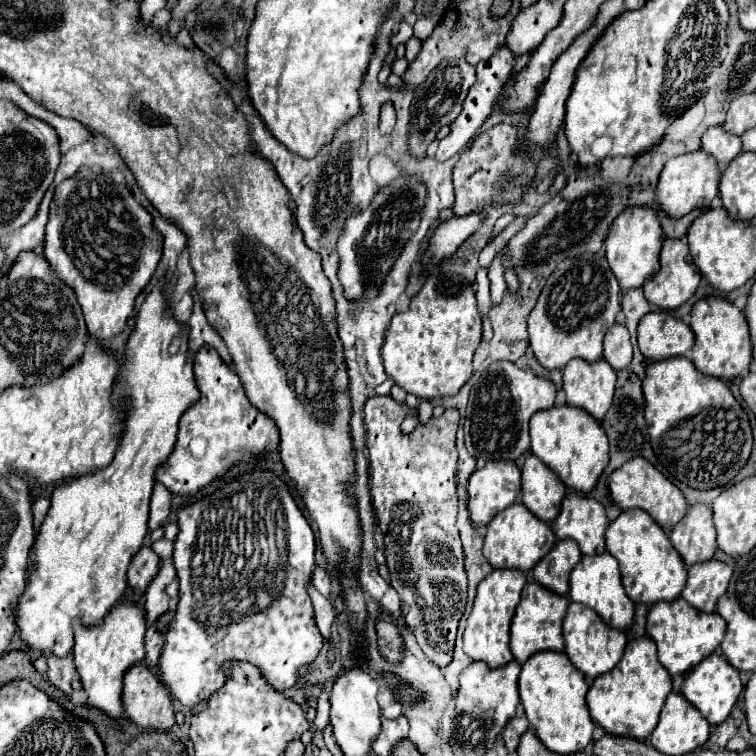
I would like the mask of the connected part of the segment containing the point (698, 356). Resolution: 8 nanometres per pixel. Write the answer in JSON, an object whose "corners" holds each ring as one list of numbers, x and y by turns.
{"corners":[[708,296,698,300,692,306,690,328,696,334,696,344,690,352,690,360,702,374,716,376,722,380,732,380,748,372,748,366,752,362,748,324,744,320,744,314,732,302,720,296]]}

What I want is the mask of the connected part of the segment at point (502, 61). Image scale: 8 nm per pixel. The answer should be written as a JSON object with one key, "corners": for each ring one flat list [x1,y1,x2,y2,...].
{"corners":[[500,46,492,58,484,60,484,62,478,62,476,66,476,84,472,86,472,90,468,92,468,98,464,100,464,108,460,112,460,116,456,118,456,122,450,126,450,134,438,142,438,150,434,154,434,160,438,162,444,162,448,158,452,158,454,154,458,154,462,148,466,148,466,144,476,136,476,132,480,130,480,126,484,124,484,120,492,114,494,110,494,104,498,102,498,96,504,88,504,84,508,82,510,74,512,74,512,68,514,68,514,60,516,56,510,52,508,46]]}

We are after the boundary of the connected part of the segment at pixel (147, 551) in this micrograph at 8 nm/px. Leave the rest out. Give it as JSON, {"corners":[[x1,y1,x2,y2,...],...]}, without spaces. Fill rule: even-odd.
{"corners":[[142,546,128,568,128,584,132,588,144,592,148,588,148,584,156,578,158,570,160,570,160,556,152,548]]}

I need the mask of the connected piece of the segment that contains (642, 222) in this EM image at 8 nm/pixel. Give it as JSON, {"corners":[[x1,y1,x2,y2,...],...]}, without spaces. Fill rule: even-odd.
{"corners":[[628,206,610,226,610,232,606,236,606,260,610,264,610,270,618,278,620,286,640,288,644,280,648,280,658,270,660,262,660,250,662,250,662,226,658,214,648,206]]}

